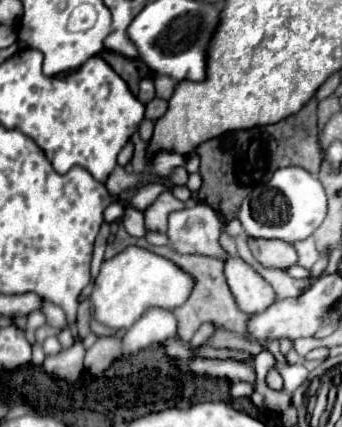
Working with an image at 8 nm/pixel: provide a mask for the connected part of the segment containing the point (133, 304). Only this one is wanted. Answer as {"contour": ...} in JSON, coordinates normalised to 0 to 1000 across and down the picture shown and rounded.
{"contour":[[[377,576],[342,600],[307,609],[295,618],[289,646],[272,660],[266,707],[272,707],[272,745],[319,768],[383,768],[436,721],[512,726],[529,717],[564,674],[564,656],[529,628],[518,628],[500,609],[459,600],[436,585]]]}

